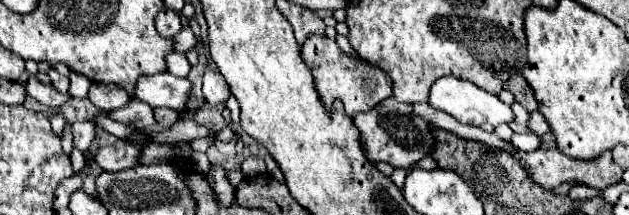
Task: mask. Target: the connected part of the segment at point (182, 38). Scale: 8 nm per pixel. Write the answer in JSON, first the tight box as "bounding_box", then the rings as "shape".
{"bounding_box":[172,26,197,53],"shape":[[[184,26],[180,30],[180,34],[176,34],[176,38],[172,38],[172,40],[176,42],[176,52],[178,53],[185,53],[186,50],[192,50],[194,42],[197,42],[194,34],[192,34],[192,28],[188,28],[188,26]]]}

